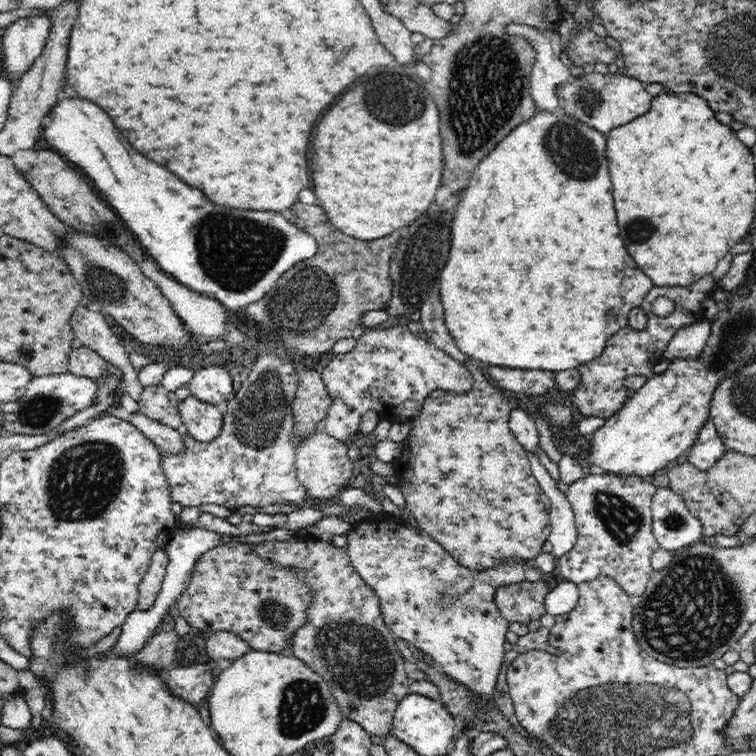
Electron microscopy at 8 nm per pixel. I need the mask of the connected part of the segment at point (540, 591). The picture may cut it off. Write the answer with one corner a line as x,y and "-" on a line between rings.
524,580
516,585
502,586
496,592
495,603
508,621
528,624
547,612
544,601
549,590
542,580

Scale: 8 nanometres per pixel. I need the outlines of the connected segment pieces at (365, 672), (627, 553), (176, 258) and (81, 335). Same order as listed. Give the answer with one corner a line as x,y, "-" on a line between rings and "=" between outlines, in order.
282,533
282,537
279,537
276,543
267,543
258,551
264,558
268,558
269,562
277,562
279,566
299,567
300,558
304,558
304,562
308,562
308,566
316,570
316,590
320,590
320,598
316,598
316,610
312,610
312,616
308,614
308,622
293,635
288,654
304,661
326,681
344,718
360,723
375,740
389,734
393,714
398,703
409,694
407,690
412,680
404,671
403,656
396,645
398,638
384,622
379,598
355,570
347,550
299,533
=
606,473
590,474
573,482
565,492
566,499
572,506
577,529
576,545
562,556
558,557
558,572
565,581
579,585
598,578
600,574
608,575
620,583
624,591
635,600
644,591
654,574
651,566
651,556
661,547
653,536
653,513
651,510
653,494
657,488
653,483
638,475
=
78,96
60,98
49,111
50,122
44,128
44,140
64,160
84,170
85,178
108,200
107,204
120,216
125,225
160,268
196,293
222,303
228,312
262,302
276,281
298,262
312,258
318,252
316,239
289,220
287,213
266,210
236,210
208,202
202,190
188,186
166,166
154,164
138,154
124,134
114,126
112,118
94,102
=
78,305
71,316
71,327
82,345
95,350
109,367
116,366
124,392
138,401
145,388
138,381
138,371
129,361
128,349
112,333
103,313
92,306

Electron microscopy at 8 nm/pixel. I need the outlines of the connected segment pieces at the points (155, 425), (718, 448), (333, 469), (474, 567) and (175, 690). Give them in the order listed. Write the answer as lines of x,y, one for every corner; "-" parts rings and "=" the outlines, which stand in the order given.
140,411
132,413
129,422
149,438
161,453
176,453
176,450
184,450
182,430
160,424
=
706,422
703,428
700,430
698,439
693,449
690,450
687,460
701,471
707,471
726,454
728,448
722,442
714,424
=
314,430
306,440
296,445
295,467
297,477
303,483
307,492
307,499
332,503
340,494
340,490
350,480
354,465
347,453
346,445
337,438
322,430
=
473,358
467,360
464,366
470,373
472,373
472,379
474,379
474,386
472,390
467,393
454,394
446,392
445,390
434,390
426,397
422,404
422,408
416,418
412,420
412,430
407,435
406,440
403,440
403,452
395,458
393,463
394,475
396,477
395,484
402,492
402,496
406,500
406,509
412,513
416,522
418,522
418,528
426,532
432,541
436,541
442,549
446,550
450,556
453,556
455,560
461,566
472,571
488,571
493,567
504,566
504,563
512,561
516,558
518,563
526,564
529,560
535,560
536,556
542,552
542,547
551,534
551,522
549,520
549,511
551,508
551,500
548,495
542,490
539,485
535,474
532,472
526,451
520,446
520,443
516,440
512,429
509,427
510,413
512,412
513,404
504,398
500,388
491,381
489,381
483,365
=
192,663
187,667
177,666
166,674
167,686
172,694
176,694
192,704
206,698
214,681
214,672
210,666
201,663

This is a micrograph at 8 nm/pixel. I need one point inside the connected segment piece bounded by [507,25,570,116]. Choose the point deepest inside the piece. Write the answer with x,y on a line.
548,71

